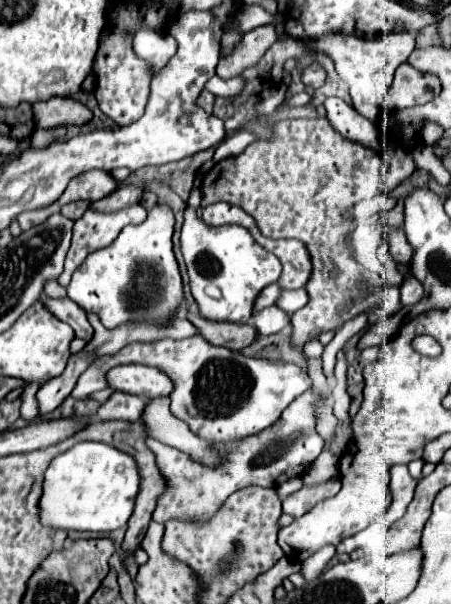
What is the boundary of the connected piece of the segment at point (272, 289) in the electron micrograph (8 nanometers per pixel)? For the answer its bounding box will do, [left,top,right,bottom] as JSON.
[255,283,283,311]

